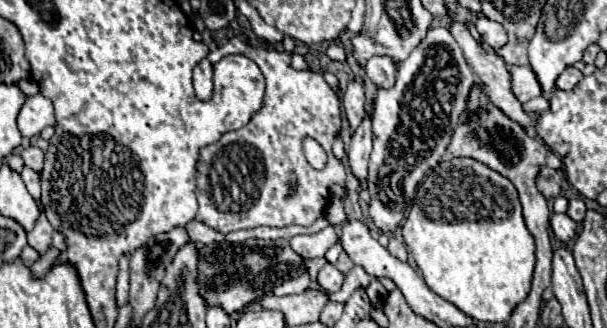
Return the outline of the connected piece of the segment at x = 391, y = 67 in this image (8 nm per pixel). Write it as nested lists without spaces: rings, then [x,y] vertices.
[[[376,56],[366,64],[366,76],[378,88],[392,88],[396,80],[396,64],[386,56]]]

